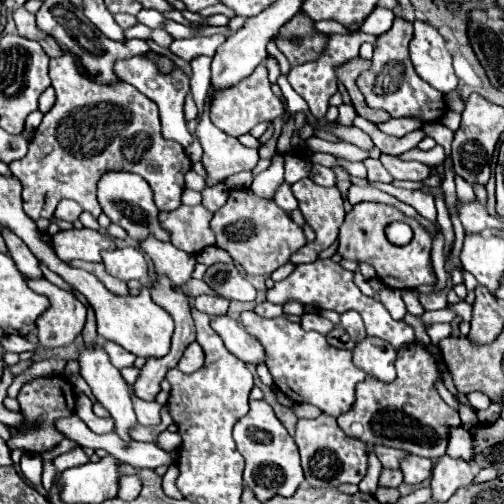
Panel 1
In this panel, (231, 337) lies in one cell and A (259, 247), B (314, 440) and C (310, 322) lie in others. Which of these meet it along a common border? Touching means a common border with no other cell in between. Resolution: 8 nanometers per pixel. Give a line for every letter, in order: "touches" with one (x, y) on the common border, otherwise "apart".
A: apart
B: apart
C: apart

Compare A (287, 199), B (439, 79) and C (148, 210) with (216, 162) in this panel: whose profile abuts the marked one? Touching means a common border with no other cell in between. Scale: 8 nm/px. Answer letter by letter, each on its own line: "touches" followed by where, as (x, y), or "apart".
A: apart
B: apart
C: apart

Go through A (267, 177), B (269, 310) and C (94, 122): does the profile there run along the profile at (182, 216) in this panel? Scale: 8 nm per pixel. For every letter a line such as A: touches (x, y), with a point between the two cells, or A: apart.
A: apart
B: apart
C: touches (170, 210)

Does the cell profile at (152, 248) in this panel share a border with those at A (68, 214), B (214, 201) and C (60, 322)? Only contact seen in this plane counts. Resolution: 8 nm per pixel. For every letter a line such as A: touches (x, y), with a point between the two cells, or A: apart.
A: apart
B: apart
C: apart

